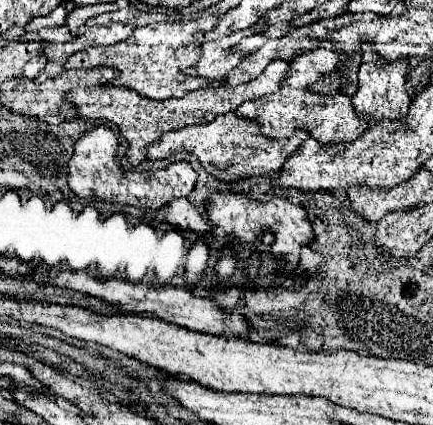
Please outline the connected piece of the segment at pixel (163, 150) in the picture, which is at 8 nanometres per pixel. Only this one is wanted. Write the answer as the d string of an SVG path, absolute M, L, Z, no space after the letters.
M227 112L227 114L215 116L213 122L183 126L179 130L171 130L163 134L163 138L149 148L149 158L155 160L155 158L165 158L169 154L175 154L179 150L189 150L199 158L199 162L209 174L217 176L223 182L231 182L231 180L239 180L247 176L265 176L271 172L279 172L281 166L299 150L299 146L309 136L311 136L309 132L297 130L291 138L285 138L285 140L265 138L257 122L249 118L239 118L235 112Z

